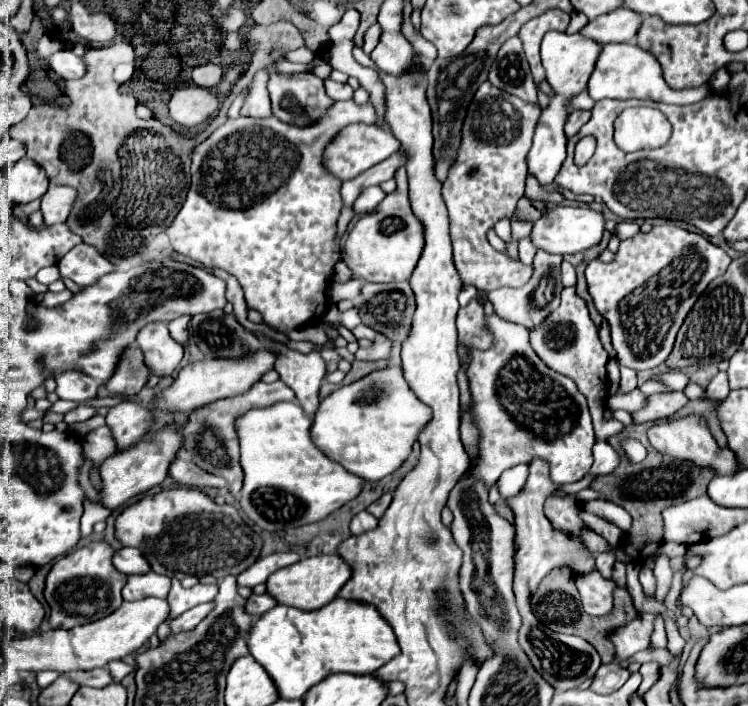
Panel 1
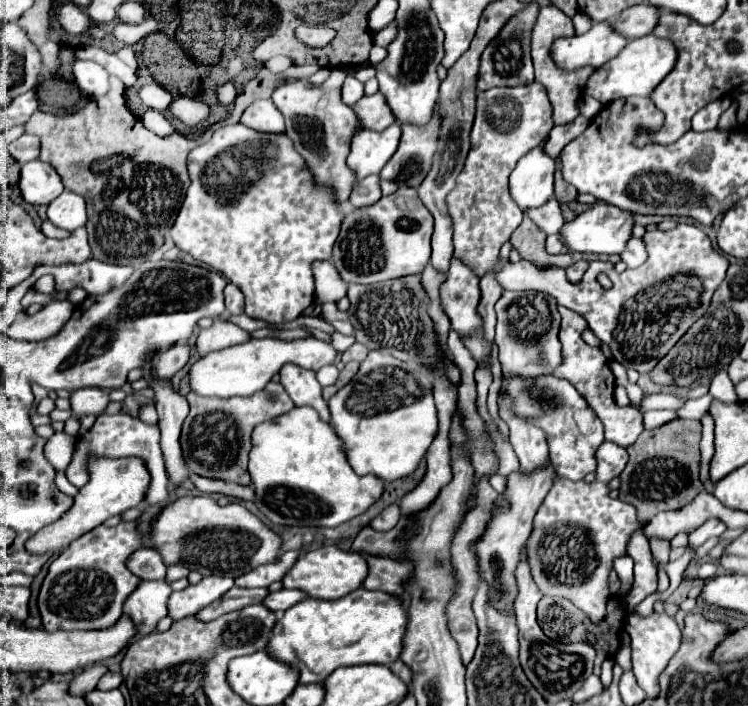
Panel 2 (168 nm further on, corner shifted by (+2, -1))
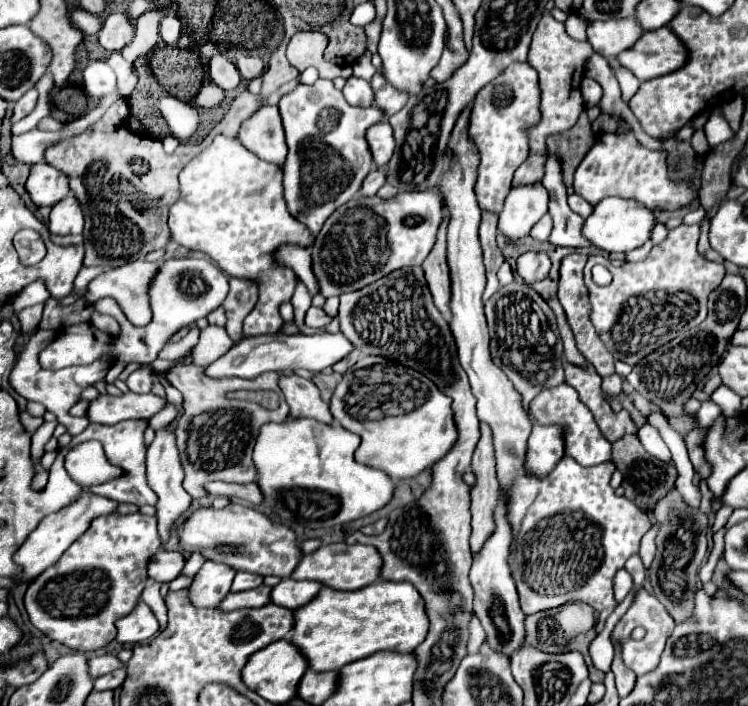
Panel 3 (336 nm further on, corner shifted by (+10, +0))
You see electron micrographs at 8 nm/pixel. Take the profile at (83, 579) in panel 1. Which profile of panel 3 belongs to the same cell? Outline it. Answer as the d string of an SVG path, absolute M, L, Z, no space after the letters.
M140 512L128 516L102 516L90 524L90 528L60 556L58 564L52 564L38 576L24 596L26 612L30 616L32 626L44 632L50 640L62 642L72 650L88 652L98 650L116 638L114 622L126 614L130 614L140 600L140 594L146 586L146 564L150 556L158 550L160 538L156 530L154 516L142 516Z

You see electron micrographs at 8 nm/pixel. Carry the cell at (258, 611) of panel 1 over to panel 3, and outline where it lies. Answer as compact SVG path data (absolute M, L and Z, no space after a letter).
M284 578L278 586L272 588L272 604L296 610L296 608L308 604L310 598L314 598L320 588L322 588L322 584L298 582L298 580Z

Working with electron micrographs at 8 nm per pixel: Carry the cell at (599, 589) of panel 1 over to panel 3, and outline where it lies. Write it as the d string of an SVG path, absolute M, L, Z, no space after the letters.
M470 106L458 118L450 148L454 148L454 160L450 170L440 182L440 192L450 208L448 224L448 268L450 268L450 330L458 346L458 358L468 374L470 388L478 400L476 410L480 422L486 422L492 430L498 482L506 482L510 494L510 522L514 528L510 568L514 570L520 604L526 614L556 608L566 602L584 602L598 612L596 632L604 628L608 614L616 602L612 596L612 578L624 562L638 552L640 538L650 528L650 516L626 498L614 496L610 488L610 476L614 472L612 462L604 462L596 468L582 468L568 456L564 456L556 470L544 480L528 478L522 470L522 458L526 452L526 440L530 436L530 422L520 406L520 396L514 392L510 380L492 362L488 350L488 326L484 318L482 292L486 276L482 268L482 248L478 244L480 208L474 196L474 168L478 156L474 156L474 144L466 136L466 124Z

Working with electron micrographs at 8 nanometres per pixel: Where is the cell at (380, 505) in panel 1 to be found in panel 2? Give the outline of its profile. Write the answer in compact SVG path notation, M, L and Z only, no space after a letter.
M390 505L376 519L372 519L370 527L378 529L378 531L390 531L398 523L398 519L400 519L400 507L398 505Z

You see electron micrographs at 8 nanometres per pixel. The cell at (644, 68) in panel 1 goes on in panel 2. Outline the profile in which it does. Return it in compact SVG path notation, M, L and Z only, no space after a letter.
M654 35L632 39L618 57L610 59L606 65L602 65L590 75L586 83L586 95L598 99L602 105L632 95L648 97L658 87L658 83L674 69L676 61L678 61L678 51L670 39L660 39Z

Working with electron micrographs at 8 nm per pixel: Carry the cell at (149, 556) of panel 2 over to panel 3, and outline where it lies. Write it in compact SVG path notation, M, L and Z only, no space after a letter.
M158 550L152 560L148 560L148 578L158 582L172 582L184 566L184 556L180 552Z

